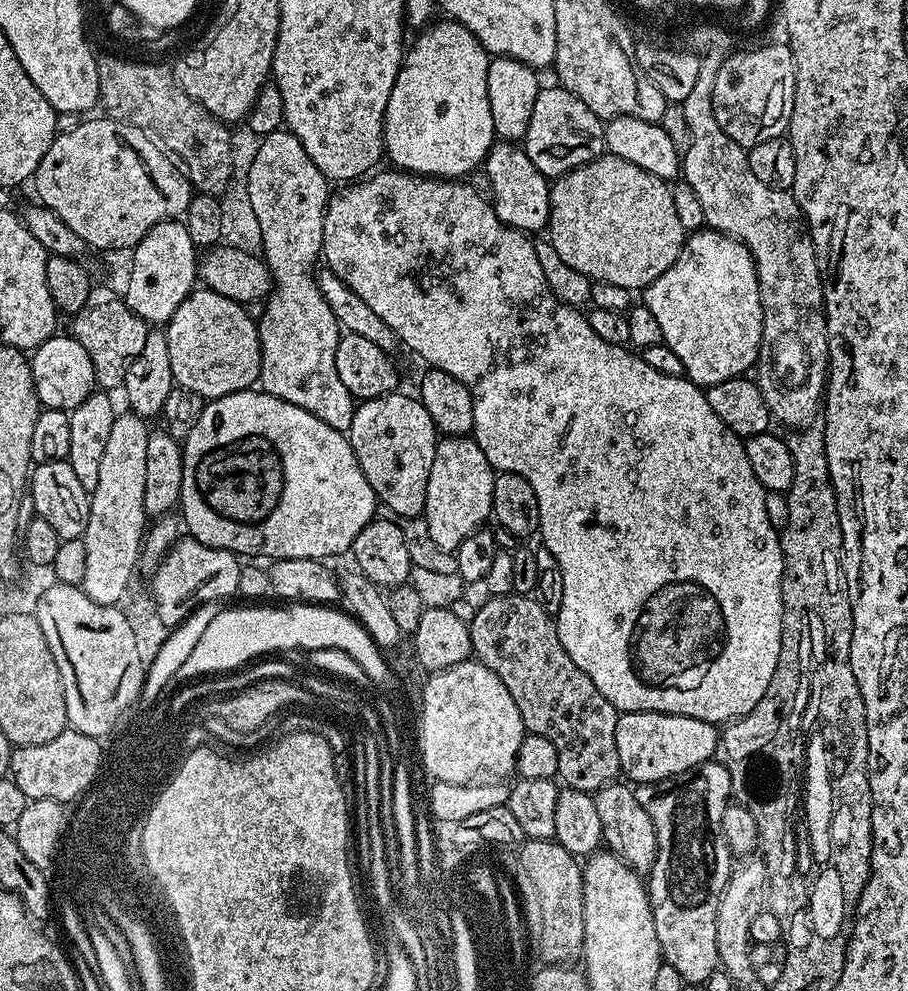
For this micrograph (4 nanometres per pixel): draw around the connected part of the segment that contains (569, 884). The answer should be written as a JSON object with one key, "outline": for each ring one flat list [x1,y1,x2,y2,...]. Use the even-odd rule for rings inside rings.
{"outline":[[555,838,550,840,525,839,519,845,514,871,514,888,518,893,519,907,522,909,527,935,532,935,536,948,548,962,572,962,584,950,584,891,582,878,584,870,581,861,566,850]]}

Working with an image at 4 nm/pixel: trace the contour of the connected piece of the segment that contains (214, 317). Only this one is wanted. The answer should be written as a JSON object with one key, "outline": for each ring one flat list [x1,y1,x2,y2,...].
{"outline":[[203,286,193,288,166,325,173,381,181,388,194,390,194,394,204,397,205,401,249,391,260,379,260,329,254,316,248,312,251,311,237,300]]}

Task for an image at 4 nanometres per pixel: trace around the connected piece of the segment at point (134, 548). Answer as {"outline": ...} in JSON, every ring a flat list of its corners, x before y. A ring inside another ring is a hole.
{"outline":[[135,414,117,415,114,426,110,429,110,438,102,454,102,466,98,469,98,486,91,492,88,502,88,521,83,534,86,546,86,574,82,585,85,594,99,604,121,603,120,599,128,592,132,584,132,575,137,575,140,562,140,549,144,543,146,517,142,506,142,493,146,490,146,442,149,425,145,417]]}

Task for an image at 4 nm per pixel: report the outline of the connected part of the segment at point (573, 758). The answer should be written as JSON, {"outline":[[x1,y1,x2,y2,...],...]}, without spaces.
{"outline":[[489,595,487,599,488,601,484,605,481,603,477,607,474,618,468,625,475,659,490,670,494,670,494,674,498,674,498,678,502,678,502,686,506,686,506,690,510,690,510,698,514,698,514,706,518,706,518,714,522,714,525,729,534,734,542,734,542,738,550,738,550,742,554,742,554,750,558,750,558,776,561,781,564,779,563,783,567,787,595,794,602,786,613,783,621,775,620,763,618,762,618,742,616,741,616,718,618,715,616,707,610,702,606,702,606,698,602,698,601,692,598,691,598,686,594,686,594,682,590,682,590,678,586,678,586,674,582,674,582,670,578,670,578,666,574,666,574,658,570,658,570,654,566,654,566,649,562,647,562,642,558,638,553,613,548,612,540,605,539,600,531,595]]}

